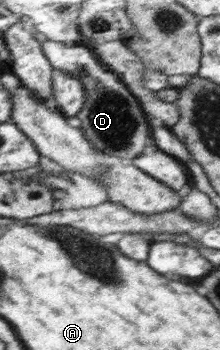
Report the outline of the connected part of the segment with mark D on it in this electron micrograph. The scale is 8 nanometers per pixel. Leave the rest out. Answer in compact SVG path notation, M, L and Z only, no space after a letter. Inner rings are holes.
M38 36L37 40L53 70L59 69L79 79L79 83L83 85L85 102L76 117L81 121L79 127L81 127L83 137L93 149L100 155L105 153L119 159L132 159L141 154L147 145L153 144L149 136L147 115L142 110L140 102L120 81L116 73L102 65L91 47L79 45L65 47L63 43L47 41L42 36Z

